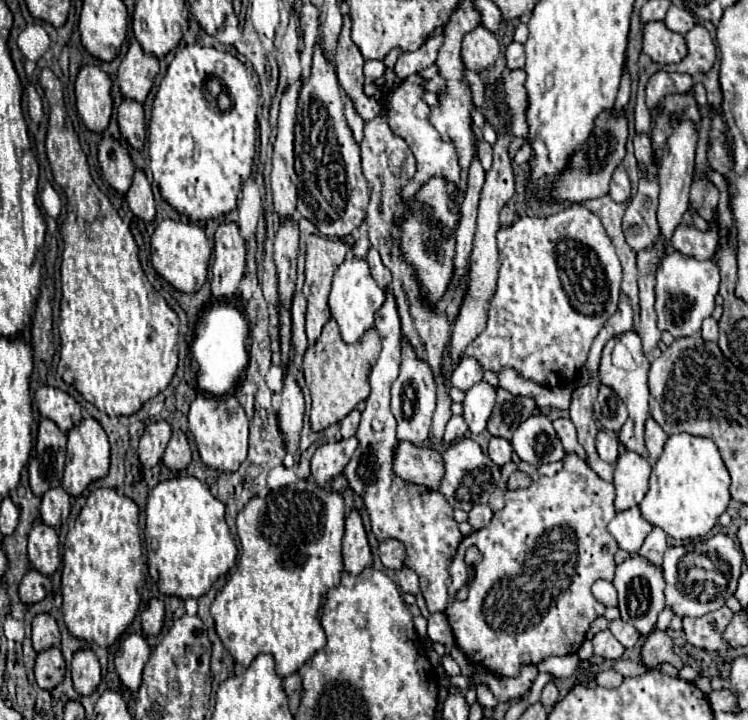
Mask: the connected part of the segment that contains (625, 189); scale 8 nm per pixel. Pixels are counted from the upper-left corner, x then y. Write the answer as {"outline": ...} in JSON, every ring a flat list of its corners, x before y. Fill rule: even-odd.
{"outline":[[616,167,614,175,612,175,612,181,610,181,610,193,608,193,616,203,622,203,630,197,630,181,628,181,628,175,624,171,624,167]]}

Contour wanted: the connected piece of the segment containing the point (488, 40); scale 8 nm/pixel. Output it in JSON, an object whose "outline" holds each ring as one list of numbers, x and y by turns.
{"outline":[[482,25,472,29,462,39,462,61,468,69,482,71,486,67,492,67,498,53,500,53,500,45,496,35]]}

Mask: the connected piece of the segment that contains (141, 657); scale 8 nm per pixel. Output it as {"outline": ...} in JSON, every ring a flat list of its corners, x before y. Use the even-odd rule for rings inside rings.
{"outline":[[132,633,122,639,114,665,122,683,130,691,138,691,140,681,142,681,142,669,144,669,144,663,148,661,148,655,150,655,150,647,144,635]]}

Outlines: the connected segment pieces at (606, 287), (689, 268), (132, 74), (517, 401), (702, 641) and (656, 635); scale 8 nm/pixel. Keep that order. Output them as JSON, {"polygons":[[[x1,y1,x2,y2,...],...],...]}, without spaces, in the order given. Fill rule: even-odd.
{"polygons":[[[580,205,568,207,550,217,520,217,510,227,500,227,496,237,500,271,496,291,488,307,486,327,466,347,462,357,474,357,480,361,484,371,494,371,496,375,504,367,510,367,520,377,538,385,548,385,550,389,572,383,578,375,578,367,584,367,588,359,594,337,608,317,614,315,618,305,622,269,612,241,608,239,600,219],[560,253,566,257,562,263]],[[678,251,664,253,660,257,658,273,656,273,656,315,660,331,670,331,674,339,692,337,700,333,702,321,714,311,714,297,718,295,720,273,712,259,700,261,692,259,692,255,680,255]],[[132,39,128,53,122,59,116,75,122,95,136,99,138,103,144,103,148,91,154,85,156,75,158,75,158,57,152,53,146,53,140,47,140,43]],[[498,389,494,411,488,419,488,431,492,437,512,441,516,427,534,413,534,401,528,397,514,397,508,391]],[[724,605,714,613,708,613,698,619,684,617,684,633,686,641,698,649,704,651,716,651,716,653,726,653,728,651,728,641,724,639,724,627,732,619,732,611]],[[652,631,652,635,646,637,640,651,640,661,648,669,654,669,662,663,670,663,676,669,682,669,684,665,682,659,672,649,672,639,664,631]]]}

